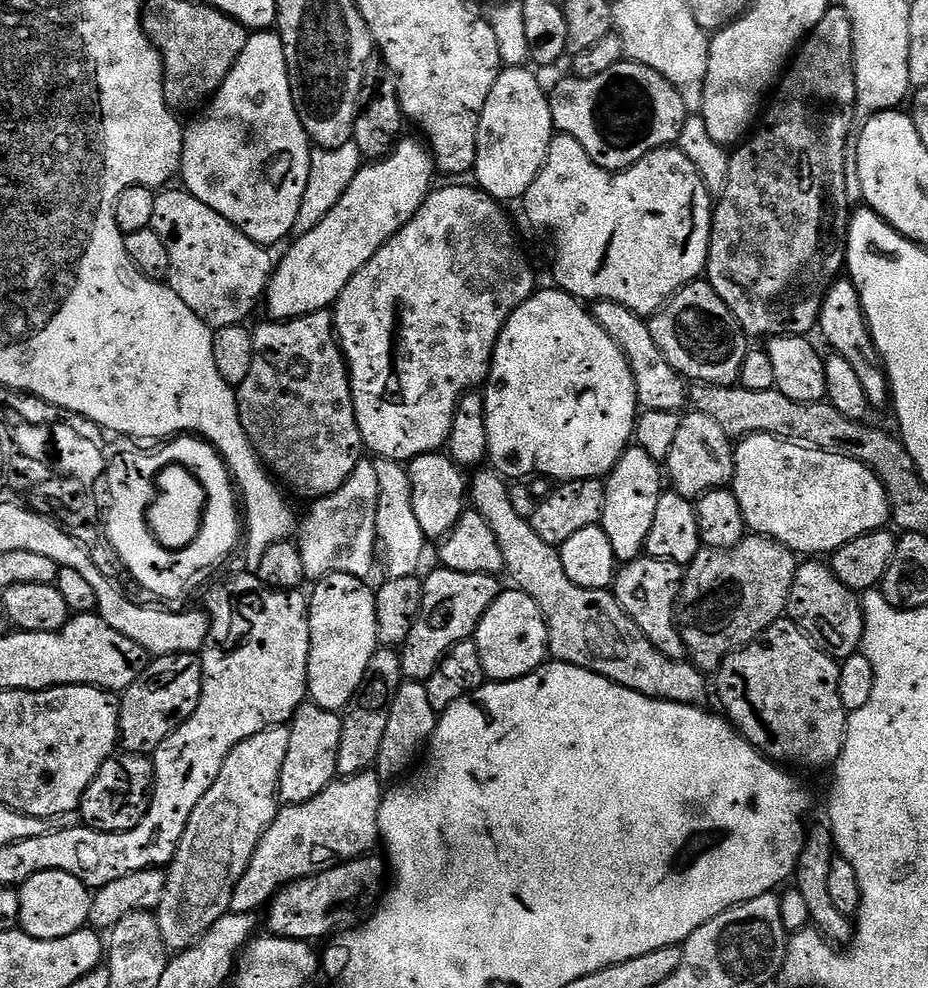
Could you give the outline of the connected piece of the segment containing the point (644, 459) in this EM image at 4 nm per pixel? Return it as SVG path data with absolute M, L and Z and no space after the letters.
M630 446L619 462L612 467L604 486L604 518L602 527L610 546L614 546L617 561L636 560L644 552L644 543L658 511L658 498L662 491L662 468L646 450Z

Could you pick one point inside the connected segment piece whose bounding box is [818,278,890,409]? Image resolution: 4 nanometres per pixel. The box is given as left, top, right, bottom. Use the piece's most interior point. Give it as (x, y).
(842, 322)

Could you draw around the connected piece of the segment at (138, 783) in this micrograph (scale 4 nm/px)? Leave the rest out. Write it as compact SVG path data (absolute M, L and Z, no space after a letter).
M116 754L107 760L98 770L94 782L86 790L78 811L83 820L83 827L92 828L95 832L129 832L146 818L148 808L152 805L152 787L156 785L156 769L153 761L144 754Z

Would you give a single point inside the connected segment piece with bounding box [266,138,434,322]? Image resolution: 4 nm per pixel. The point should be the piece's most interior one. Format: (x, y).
(386, 193)

